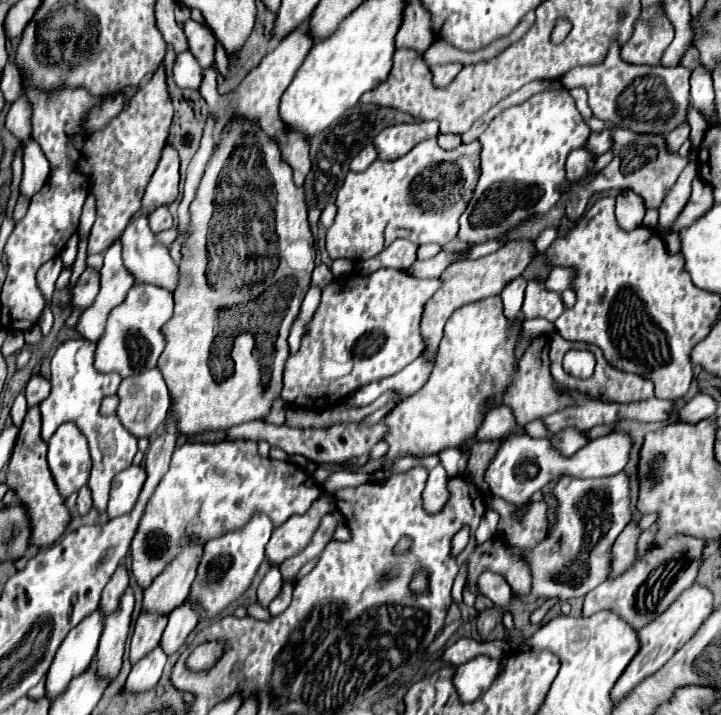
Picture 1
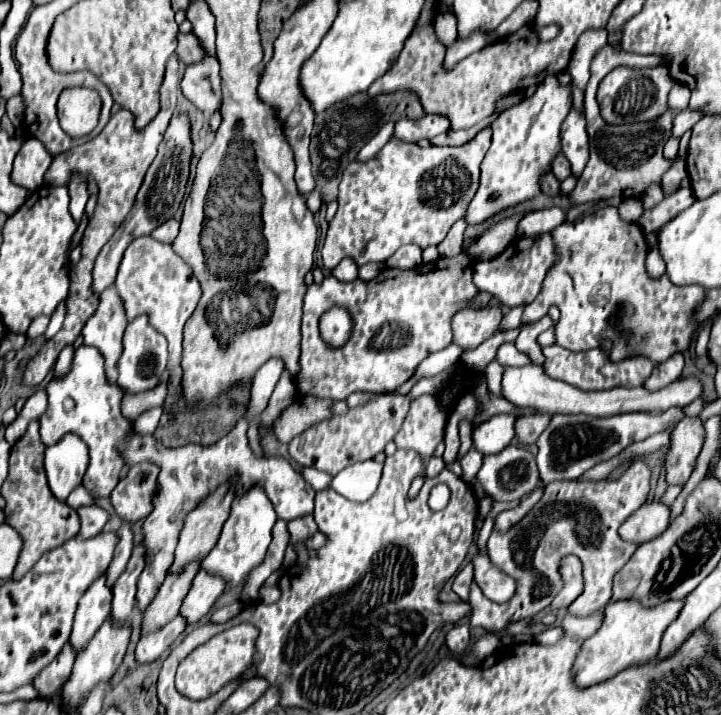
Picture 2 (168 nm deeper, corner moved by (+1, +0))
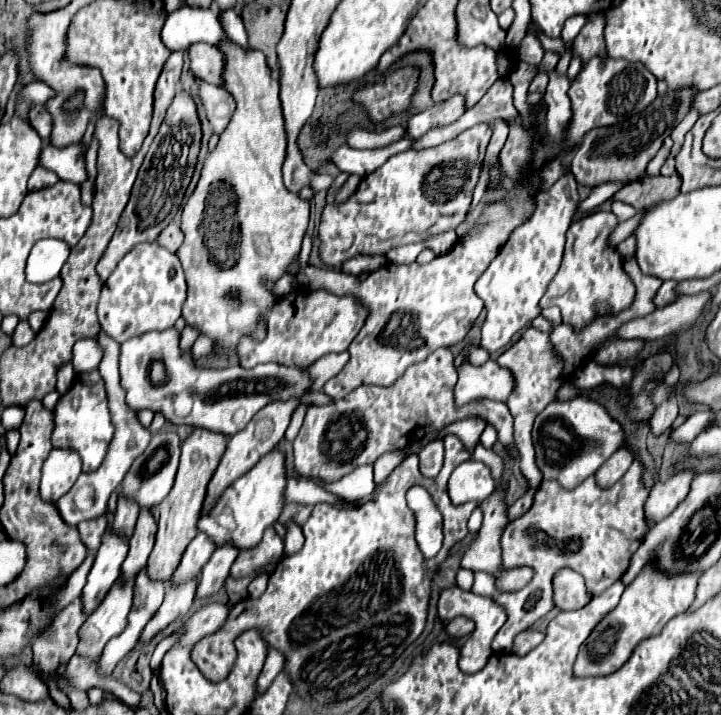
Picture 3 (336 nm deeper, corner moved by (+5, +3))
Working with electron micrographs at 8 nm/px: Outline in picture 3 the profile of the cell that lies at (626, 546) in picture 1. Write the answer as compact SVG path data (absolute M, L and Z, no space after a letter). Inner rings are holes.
M679 472L667 482L657 482L651 488L651 494L645 502L645 518L649 522L661 522L667 518L681 500L685 500L689 492L689 484L693 480L693 472Z

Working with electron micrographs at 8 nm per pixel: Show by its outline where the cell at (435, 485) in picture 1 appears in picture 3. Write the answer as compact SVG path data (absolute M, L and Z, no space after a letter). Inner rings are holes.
M435 440L435 442L429 442L421 452L419 452L419 468L421 468L421 474L427 476L427 478L435 478L441 470L441 464L443 464L443 444L441 440Z

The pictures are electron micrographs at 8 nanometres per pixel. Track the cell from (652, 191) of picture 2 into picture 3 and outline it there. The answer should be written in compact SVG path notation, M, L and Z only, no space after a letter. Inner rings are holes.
M668 136L664 140L662 147L659 149L657 154L647 165L645 172L647 176L657 176L660 174L660 168L665 163L668 155L670 154L672 146L673 146L673 141L670 138L670 136Z

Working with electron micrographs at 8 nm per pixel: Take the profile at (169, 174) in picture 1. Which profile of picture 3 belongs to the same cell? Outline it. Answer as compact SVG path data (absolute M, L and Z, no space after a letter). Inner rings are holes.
M179 90L145 156L145 162L131 190L131 198L121 214L117 232L113 234L107 250L97 262L97 274L101 282L109 278L109 274L115 270L117 262L129 252L129 248L133 248L139 242L153 242L157 234L175 218L181 206L183 194L193 176L193 168L195 168L197 154L199 154L199 144L201 144L201 122L197 118L195 102L187 92Z

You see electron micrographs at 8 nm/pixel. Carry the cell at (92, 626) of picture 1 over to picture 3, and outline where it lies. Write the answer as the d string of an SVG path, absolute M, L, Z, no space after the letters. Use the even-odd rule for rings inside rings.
M111 532L105 534L105 540L95 556L93 568L87 576L87 584L81 592L81 604L83 612L89 616L97 610L101 600L107 596L115 580L119 578L119 568L127 556L127 540L119 538Z

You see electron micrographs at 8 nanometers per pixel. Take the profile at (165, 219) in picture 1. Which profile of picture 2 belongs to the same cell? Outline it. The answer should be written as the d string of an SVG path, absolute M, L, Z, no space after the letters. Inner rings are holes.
M169 219L169 221L165 221L161 227L157 227L157 229L151 233L151 237L155 237L155 239L161 241L161 243L173 243L173 239L177 237L177 233L179 233L179 223L177 223L175 219Z

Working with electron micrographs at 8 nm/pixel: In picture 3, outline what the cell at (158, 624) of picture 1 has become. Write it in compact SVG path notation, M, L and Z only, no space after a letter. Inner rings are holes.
M199 532L195 536L195 540L191 540L191 544L187 546L181 562L177 564L173 576L171 576L171 584L183 584L183 582L189 582L189 580L195 580L203 566L207 564L207 560L211 558L211 554L215 552L213 544L209 544L209 538Z

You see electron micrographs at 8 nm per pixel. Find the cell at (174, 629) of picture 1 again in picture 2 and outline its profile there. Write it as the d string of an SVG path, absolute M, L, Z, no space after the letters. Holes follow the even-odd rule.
M201 569L193 579L193 587L181 605L181 615L187 623L197 623L217 601L217 597L225 591L225 583L217 579L217 575L209 575L209 571Z

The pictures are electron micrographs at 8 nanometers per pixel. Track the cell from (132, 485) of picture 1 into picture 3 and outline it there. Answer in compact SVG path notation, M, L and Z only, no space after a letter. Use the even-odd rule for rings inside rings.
M157 432L151 438L151 444L147 450L133 462L129 472L125 474L119 492L127 496L127 500L137 502L141 508L153 508L159 506L161 500L169 494L169 488L173 486L177 464L179 464L179 436L175 432Z

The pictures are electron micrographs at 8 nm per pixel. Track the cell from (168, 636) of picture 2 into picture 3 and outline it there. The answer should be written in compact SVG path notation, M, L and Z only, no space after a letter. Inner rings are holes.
M191 580L181 586L167 584L165 600L159 606L159 610L153 614L153 618L147 622L147 626L143 628L143 632L139 636L139 644L147 644L157 632L167 628L175 620L183 618L191 610L191 604L195 598L195 588L197 588L197 580Z

